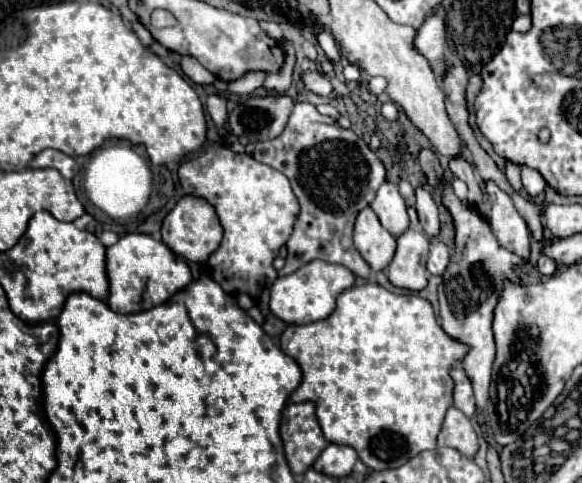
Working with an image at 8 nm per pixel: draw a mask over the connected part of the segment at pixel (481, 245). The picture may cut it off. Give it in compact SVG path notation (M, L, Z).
M449 183L443 185L441 193L443 205L449 209L453 219L453 247L455 253L451 255L451 261L443 273L443 283L439 285L439 305L441 305L441 327L447 335L453 339L467 343L471 351L461 361L463 369L467 371L475 399L477 399L477 421L483 423L481 409L485 407L489 399L489 383L491 383L491 365L495 361L495 341L493 341L493 309L499 301L499 295L503 291L503 283L511 281L515 285L521 283L515 265L525 265L529 259L523 259L505 247L499 245L497 237L491 231L489 221L479 215L471 205L463 203Z

